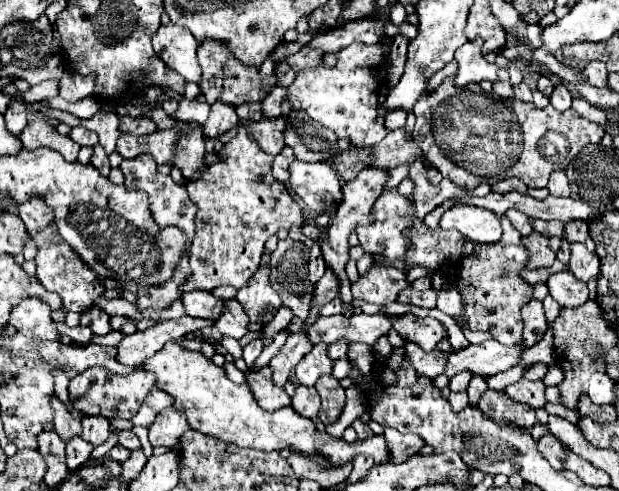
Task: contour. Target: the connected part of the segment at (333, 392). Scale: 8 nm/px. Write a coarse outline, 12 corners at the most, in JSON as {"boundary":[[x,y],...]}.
{"boundary":[[322,376],[314,386],[322,398],[318,418],[338,420],[344,408],[344,388],[334,376]]}

